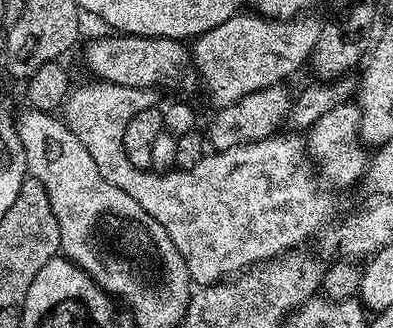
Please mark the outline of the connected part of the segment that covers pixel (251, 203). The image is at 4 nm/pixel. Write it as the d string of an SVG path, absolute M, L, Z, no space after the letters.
M91 80L88 86L76 85L67 95L67 101L61 107L61 117L77 136L77 140L89 148L89 156L93 156L97 172L101 172L109 184L121 188L125 196L133 196L133 200L137 200L137 204L141 204L141 208L145 208L145 212L149 212L149 216L153 216L153 220L157 220L157 224L169 232L169 240L177 244L177 252L181 252L189 268L192 283L214 286L216 282L278 259L302 247L299 246L302 242L309 241L322 228L327 218L327 202L319 191L320 183L313 173L312 165L311 168L309 166L307 143L295 132L272 134L260 142L212 153L190 172L178 168L170 172L133 168L129 156L125 156L125 128L129 120L137 116L137 112L145 112L156 105L155 96L155 90Z

